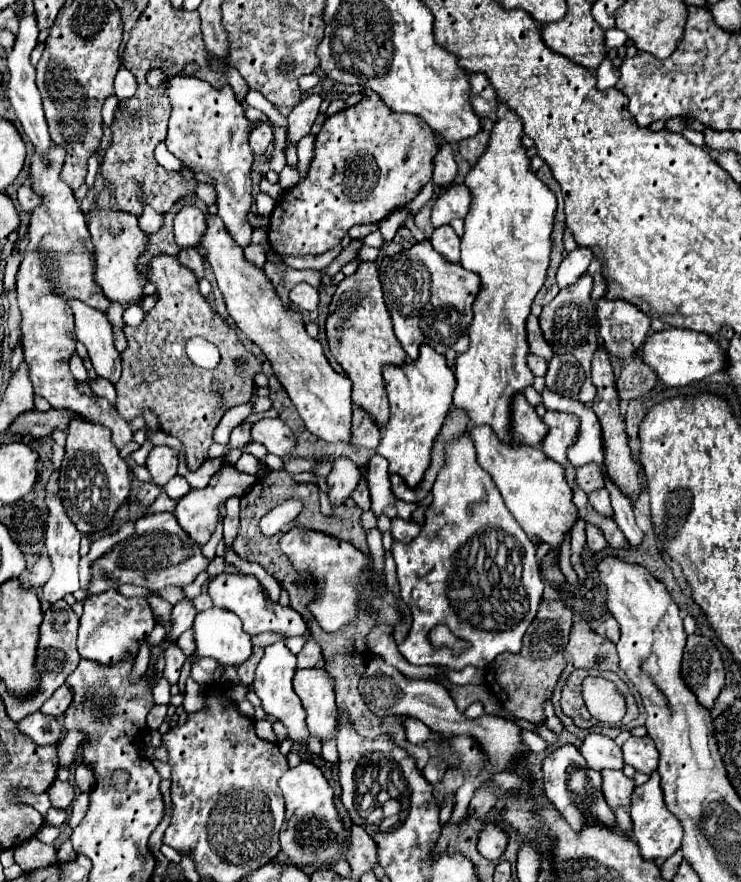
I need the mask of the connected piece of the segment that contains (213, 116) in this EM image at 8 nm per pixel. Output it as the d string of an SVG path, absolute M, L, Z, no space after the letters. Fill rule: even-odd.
M176 76L168 84L172 114L166 146L188 168L210 174L216 180L218 216L238 246L246 248L252 240L248 212L252 206L250 166L254 162L248 144L248 120L230 88L212 88L208 82L188 76Z

